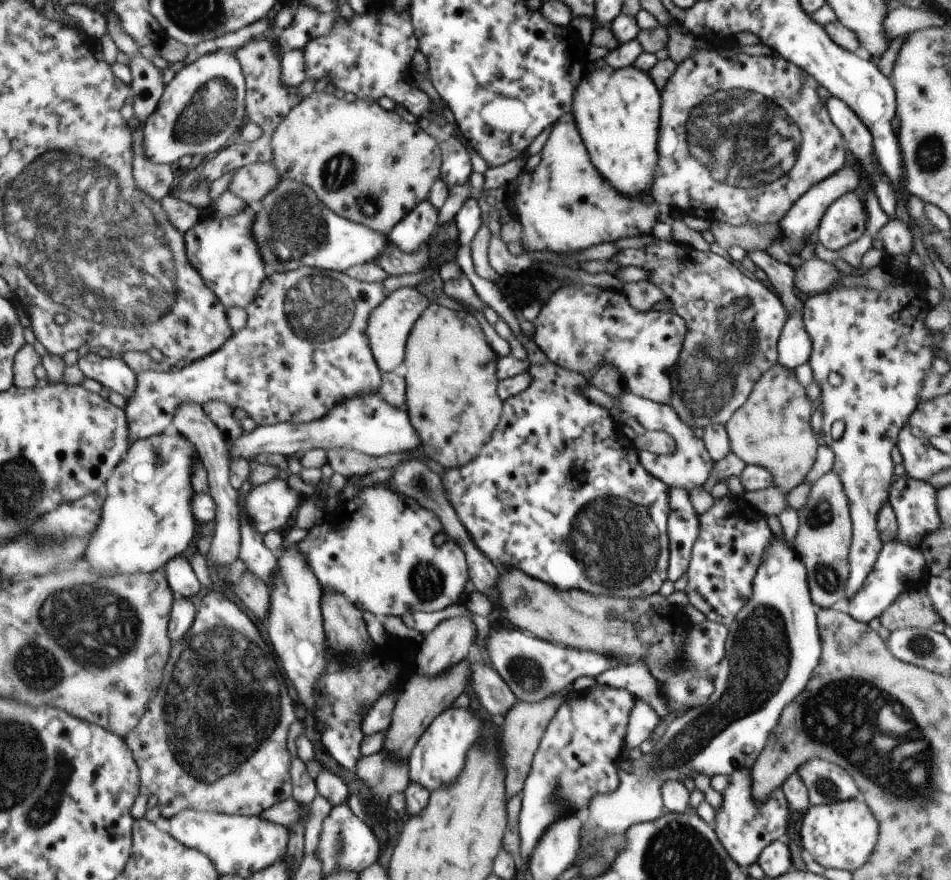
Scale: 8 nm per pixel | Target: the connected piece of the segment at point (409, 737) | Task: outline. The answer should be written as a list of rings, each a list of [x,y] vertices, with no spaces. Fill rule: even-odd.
[[[460,662],[456,664],[452,670],[438,674],[436,678],[428,678],[428,676],[412,676],[412,680],[406,682],[404,692],[397,696],[395,709],[391,716],[390,726],[386,731],[384,738],[384,750],[392,752],[396,760],[404,762],[408,765],[408,756],[415,750],[418,744],[418,738],[422,738],[420,734],[427,731],[430,722],[444,710],[448,708],[456,696],[460,696],[464,692],[464,688],[468,686],[468,662]]]

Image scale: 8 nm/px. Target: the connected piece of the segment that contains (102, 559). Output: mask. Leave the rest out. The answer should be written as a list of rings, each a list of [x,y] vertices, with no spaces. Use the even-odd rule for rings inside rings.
[[[182,432],[138,440],[105,489],[104,516],[83,560],[101,574],[156,572],[186,554],[196,538],[194,466],[200,450]]]

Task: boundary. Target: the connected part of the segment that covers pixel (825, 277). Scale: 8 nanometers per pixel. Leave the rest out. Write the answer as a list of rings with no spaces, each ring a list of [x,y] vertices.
[[[812,258],[811,260],[805,261],[799,268],[794,272],[794,286],[800,292],[804,294],[814,295],[818,293],[828,292],[834,288],[838,288],[836,282],[840,280],[841,272],[836,270],[836,266],[831,262],[825,262],[818,258]]]

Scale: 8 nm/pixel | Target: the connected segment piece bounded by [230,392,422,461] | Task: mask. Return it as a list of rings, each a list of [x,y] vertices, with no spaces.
[[[370,392],[364,396],[352,396],[343,404],[332,408],[332,412],[310,424],[282,423],[277,425],[260,425],[253,431],[246,431],[240,440],[231,444],[233,458],[246,458],[248,461],[260,455],[282,455],[288,457],[300,451],[308,452],[323,448],[351,448],[362,454],[374,457],[394,453],[410,452],[420,449],[422,442],[416,434],[408,416],[408,410],[388,404],[380,392]]]

